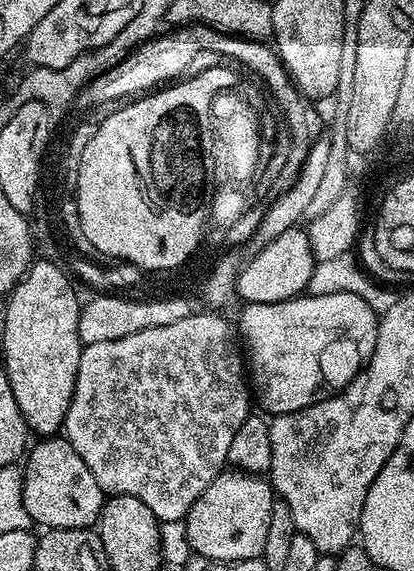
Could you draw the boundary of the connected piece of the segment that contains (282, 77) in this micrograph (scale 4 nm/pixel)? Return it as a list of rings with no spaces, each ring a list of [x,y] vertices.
[[[181,25],[170,31],[173,31],[170,35],[161,33],[147,40],[141,46],[136,47],[134,51],[129,52],[124,59],[120,59],[111,69],[107,69],[102,75],[96,75],[93,78],[93,85],[81,95],[80,104],[106,100],[111,105],[116,102],[116,99],[125,101],[130,97],[140,97],[162,85],[172,84],[185,75],[187,65],[191,65],[191,57],[195,57],[195,53],[214,51],[226,60],[234,59],[234,61],[229,61],[234,64],[242,63],[247,70],[254,71],[265,82],[265,87],[273,94],[278,109],[285,114],[282,115],[283,122],[291,129],[291,154],[287,156],[287,165],[283,165],[279,177],[275,177],[275,181],[268,184],[267,187],[273,199],[283,197],[283,193],[287,193],[287,189],[291,189],[291,185],[295,185],[295,181],[303,169],[303,163],[307,161],[307,153],[311,153],[311,149],[316,145],[317,140],[322,138],[323,132],[326,130],[327,123],[321,120],[321,115],[317,112],[318,104],[307,98],[296,87],[293,79],[287,73],[287,69],[281,63],[281,59],[277,56],[276,50],[268,42],[236,39],[234,35],[224,35],[215,29],[200,25]]]

